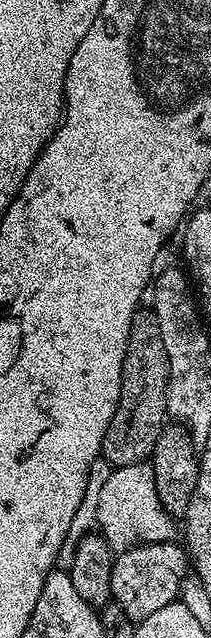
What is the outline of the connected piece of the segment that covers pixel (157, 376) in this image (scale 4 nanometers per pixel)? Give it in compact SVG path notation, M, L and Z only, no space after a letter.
M140 308L136 310L129 324L129 340L121 372L121 392L117 408L113 412L113 420L109 420L109 428L103 437L101 457L110 462L112 467L128 466L150 459L169 418L168 384L169 364L165 352L165 340L161 340L161 324L157 324L154 309Z

